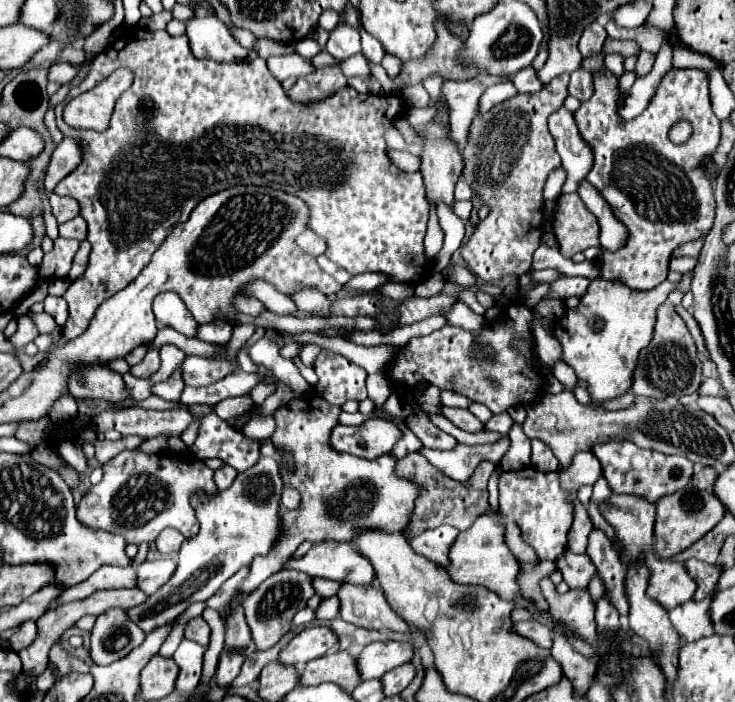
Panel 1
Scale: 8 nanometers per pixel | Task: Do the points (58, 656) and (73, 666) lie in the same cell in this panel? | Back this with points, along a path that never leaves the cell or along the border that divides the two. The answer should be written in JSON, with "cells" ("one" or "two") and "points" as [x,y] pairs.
{"cells":"one","points":[[68,659]]}

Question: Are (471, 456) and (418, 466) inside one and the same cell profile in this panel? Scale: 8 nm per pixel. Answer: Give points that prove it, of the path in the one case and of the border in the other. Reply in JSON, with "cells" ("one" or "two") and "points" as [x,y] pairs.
{"cells":"two","points":[[418,452],[444,475],[461,482],[469,481],[482,461],[491,461],[495,464]]}

